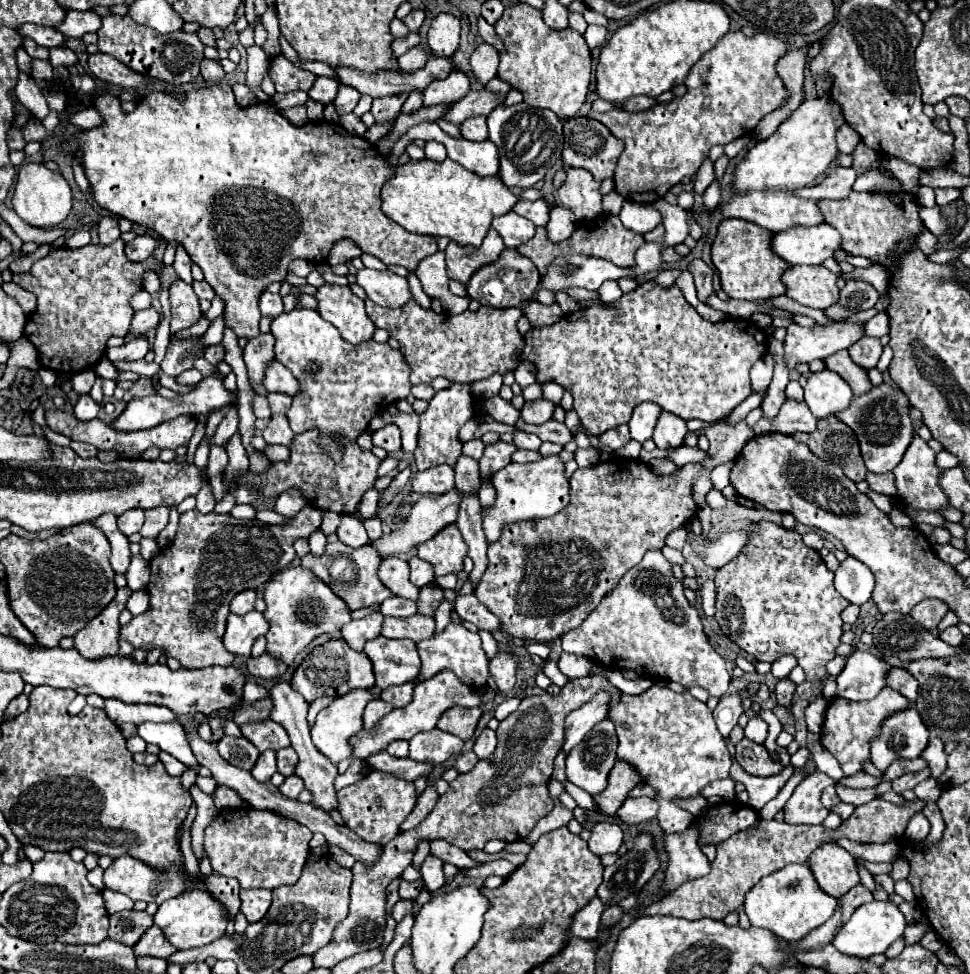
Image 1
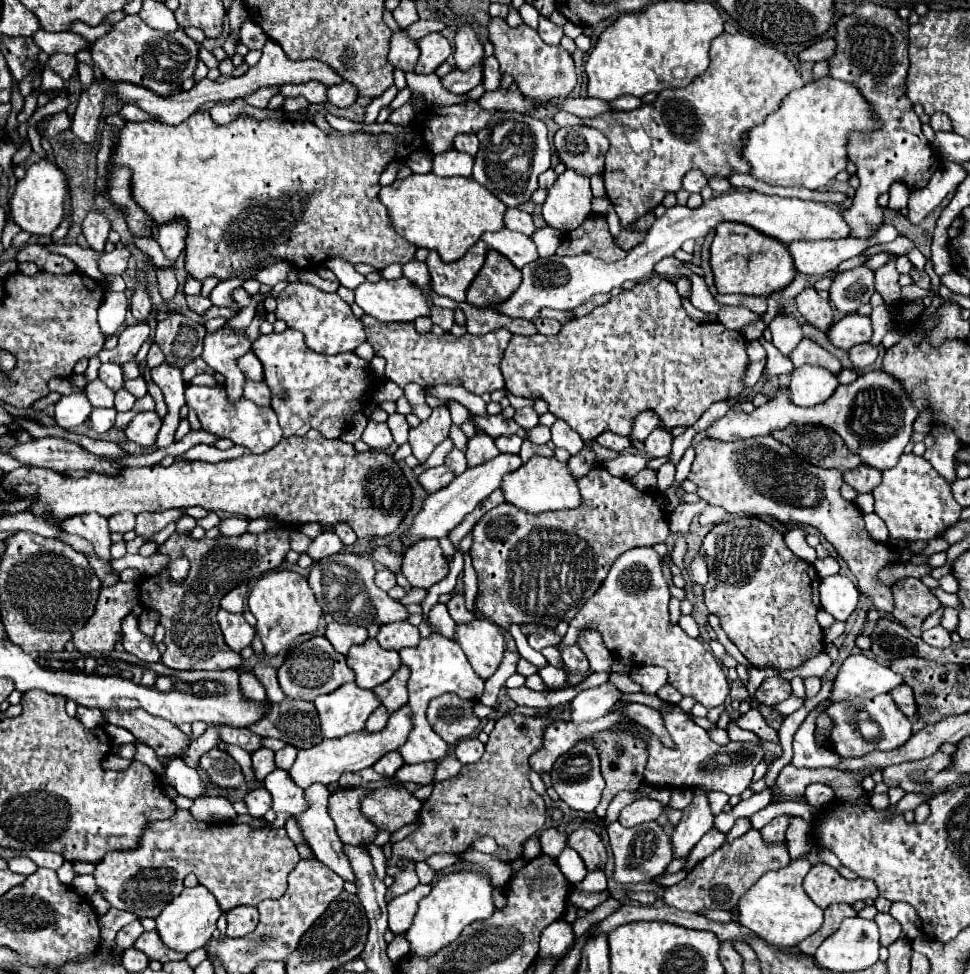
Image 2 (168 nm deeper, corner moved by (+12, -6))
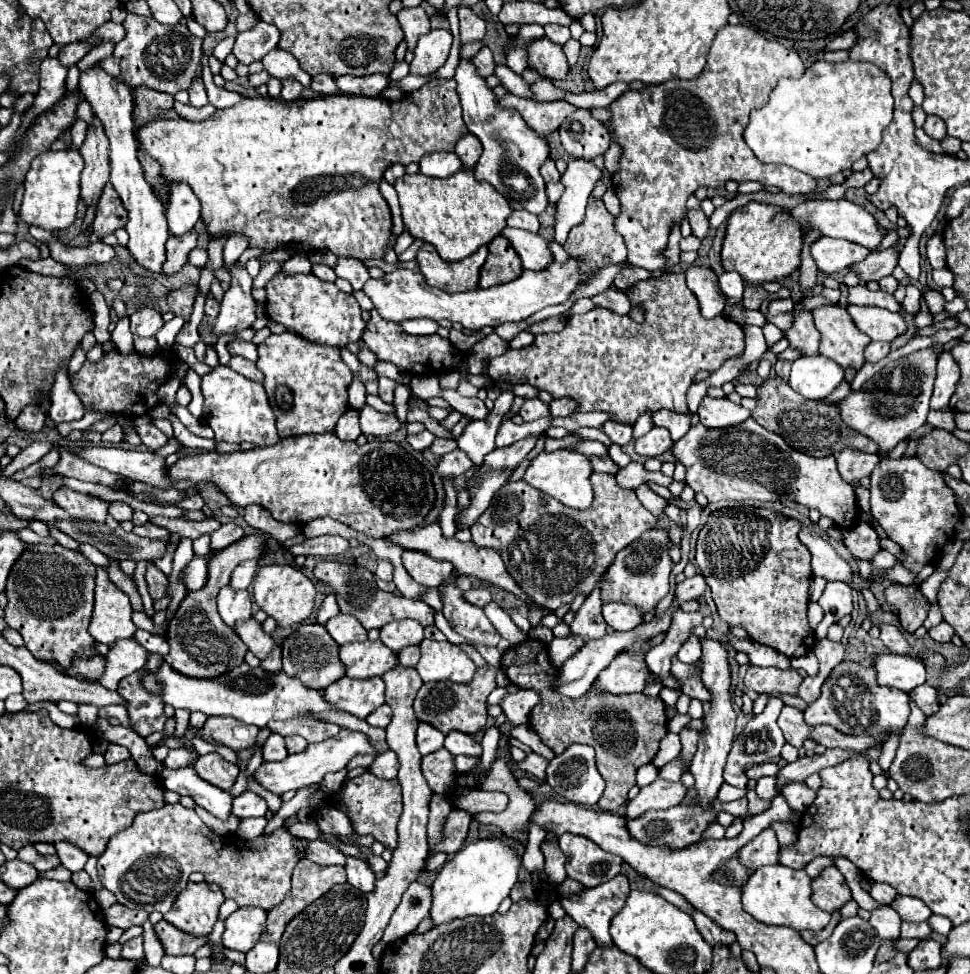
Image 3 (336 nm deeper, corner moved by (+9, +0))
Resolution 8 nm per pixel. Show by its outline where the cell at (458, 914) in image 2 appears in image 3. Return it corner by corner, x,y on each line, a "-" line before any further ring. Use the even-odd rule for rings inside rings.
489,835
467,843
445,863
431,887
433,923
441,925
453,919
461,919
465,915
493,915
499,903
509,897
509,891
517,883
519,867
521,859
503,835

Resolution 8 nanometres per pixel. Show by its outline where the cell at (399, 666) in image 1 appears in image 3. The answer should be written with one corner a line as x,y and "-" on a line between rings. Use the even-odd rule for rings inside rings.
381,641
343,645
339,647
339,659
345,665
345,675
351,679
381,677
397,663
397,655

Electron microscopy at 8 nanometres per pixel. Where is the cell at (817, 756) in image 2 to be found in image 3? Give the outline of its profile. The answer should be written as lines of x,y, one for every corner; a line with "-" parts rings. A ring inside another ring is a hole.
877,655
873,665
877,667
879,685
899,687
901,691
909,693
925,683
925,665
915,657

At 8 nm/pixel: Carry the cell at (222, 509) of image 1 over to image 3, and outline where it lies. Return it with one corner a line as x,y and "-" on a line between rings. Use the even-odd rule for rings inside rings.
193,557
191,563
183,569
185,587
191,591
199,591
207,583
207,559
205,557

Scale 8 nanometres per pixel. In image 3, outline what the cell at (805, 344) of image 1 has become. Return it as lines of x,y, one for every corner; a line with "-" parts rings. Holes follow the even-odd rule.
849,305
847,311
855,325
873,341
893,341
907,331
907,321
901,311
891,313
881,307
857,307
857,305

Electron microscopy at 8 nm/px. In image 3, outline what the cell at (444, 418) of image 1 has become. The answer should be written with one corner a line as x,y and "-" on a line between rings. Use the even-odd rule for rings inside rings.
425,429
423,433
417,433
417,435
407,435
405,439
407,439
407,443
409,443
413,449
423,451
423,449
427,449
427,447
433,443
435,435
433,435
433,433
429,433
429,431

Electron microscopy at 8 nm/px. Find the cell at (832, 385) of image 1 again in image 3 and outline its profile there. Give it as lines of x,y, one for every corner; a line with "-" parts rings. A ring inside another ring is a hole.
813,355
799,357
791,367
789,385
807,399
825,399
843,381
843,367
835,361

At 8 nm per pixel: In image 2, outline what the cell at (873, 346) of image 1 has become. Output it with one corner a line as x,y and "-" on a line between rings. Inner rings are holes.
862,343
858,347
852,347
848,351
848,355
850,355
850,361
852,361
854,369
864,369
864,367
868,367
868,365
872,365
876,361
878,349
872,347
870,343

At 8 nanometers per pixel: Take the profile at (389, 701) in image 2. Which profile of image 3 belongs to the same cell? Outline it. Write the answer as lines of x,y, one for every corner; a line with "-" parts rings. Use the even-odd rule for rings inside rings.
411,645
411,647
407,647
407,649
403,649
403,651
399,653
399,661
401,661
401,665
405,665
405,667
415,667
417,661
419,661
419,657
421,657
419,645

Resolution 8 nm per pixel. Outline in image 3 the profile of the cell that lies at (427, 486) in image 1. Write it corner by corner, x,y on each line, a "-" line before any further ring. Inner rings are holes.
455,449
453,453
443,455
441,463
437,465
437,471
439,471
441,477
445,477
445,475
457,477
457,475
463,475
465,471
469,471
471,467
473,467
473,463
471,463
471,459
467,457
467,453
463,453
461,449

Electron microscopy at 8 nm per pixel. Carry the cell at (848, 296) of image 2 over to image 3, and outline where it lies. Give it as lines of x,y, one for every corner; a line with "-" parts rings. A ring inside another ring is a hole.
897,245
871,253
865,261
855,263
853,267
857,269
859,277
863,281
879,281
881,277
887,277
893,273
893,269
897,267
897,259
899,259
899,249

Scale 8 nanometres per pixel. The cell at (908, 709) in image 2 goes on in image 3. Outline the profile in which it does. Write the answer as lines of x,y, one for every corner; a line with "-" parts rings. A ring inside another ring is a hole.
919,685
917,689
913,689
911,693
909,693
913,699
915,699
915,703
919,705
919,709
925,713
925,715
933,715
933,713
937,713
939,711
939,707
941,707
941,701
939,701
939,697
937,697
937,691
931,687
931,685

